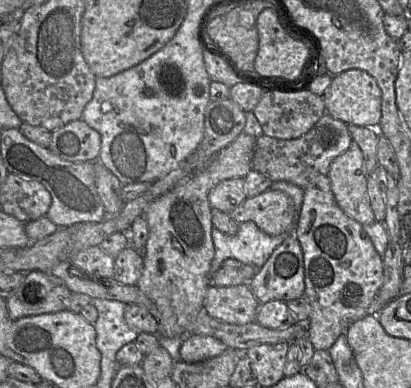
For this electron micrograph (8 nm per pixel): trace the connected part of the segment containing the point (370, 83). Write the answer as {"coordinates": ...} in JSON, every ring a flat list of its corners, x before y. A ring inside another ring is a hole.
{"coordinates":[[350,69,334,75,323,94,325,112,346,124,377,128,381,120,381,90,376,80,366,71]]}

